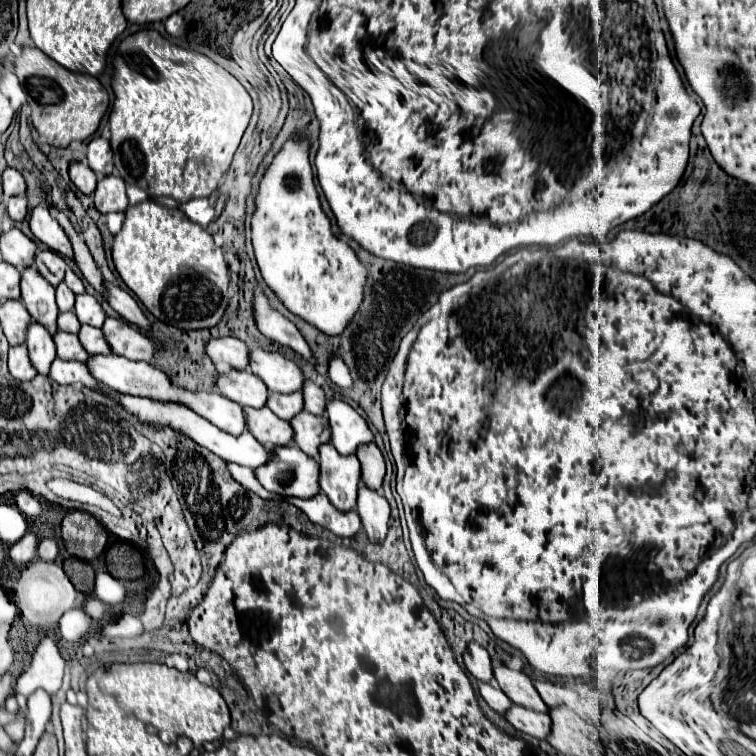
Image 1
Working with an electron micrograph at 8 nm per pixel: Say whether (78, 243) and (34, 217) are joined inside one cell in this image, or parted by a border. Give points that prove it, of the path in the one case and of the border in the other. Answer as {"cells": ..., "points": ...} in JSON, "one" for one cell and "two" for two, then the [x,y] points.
{"cells":"two","points":[[44,205],[56,220],[56,223],[59,223],[59,226],[65,231],[68,243],[71,243],[72,246],[72,259]]}

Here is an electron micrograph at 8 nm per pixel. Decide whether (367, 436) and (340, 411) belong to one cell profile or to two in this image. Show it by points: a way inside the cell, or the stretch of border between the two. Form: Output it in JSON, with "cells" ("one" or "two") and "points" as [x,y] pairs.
{"cells":"one","points":[[348,430]]}

